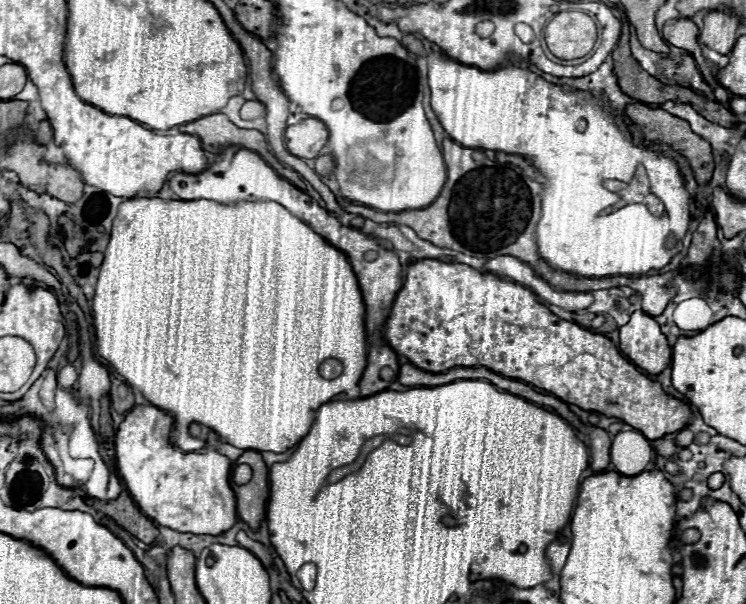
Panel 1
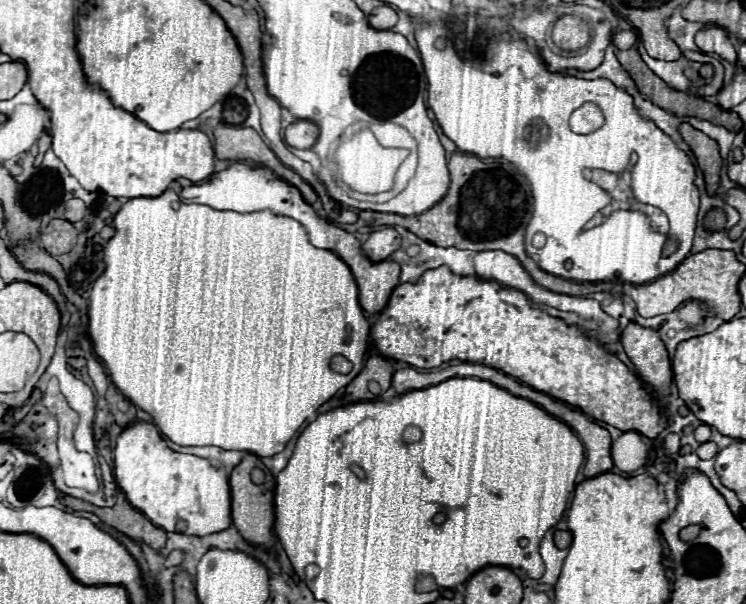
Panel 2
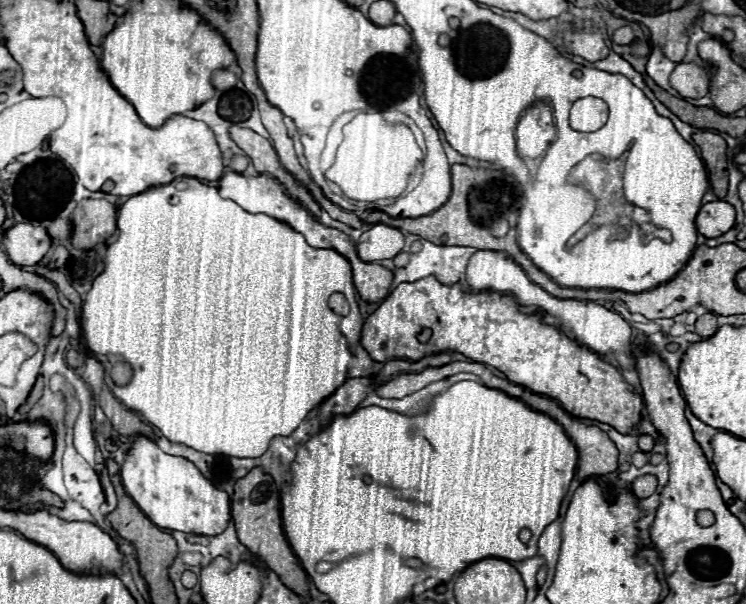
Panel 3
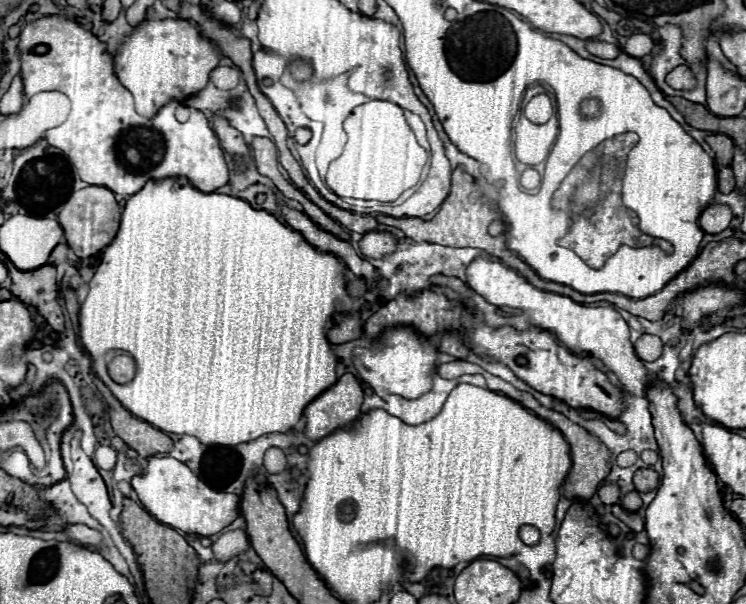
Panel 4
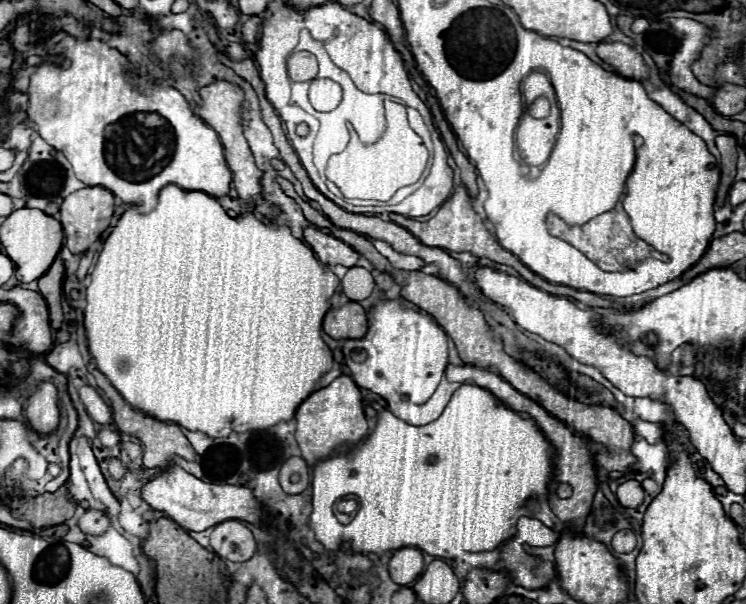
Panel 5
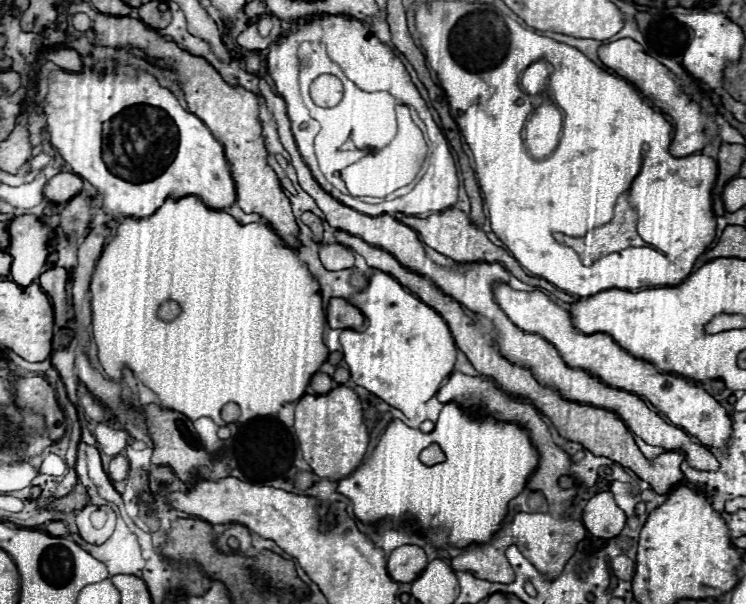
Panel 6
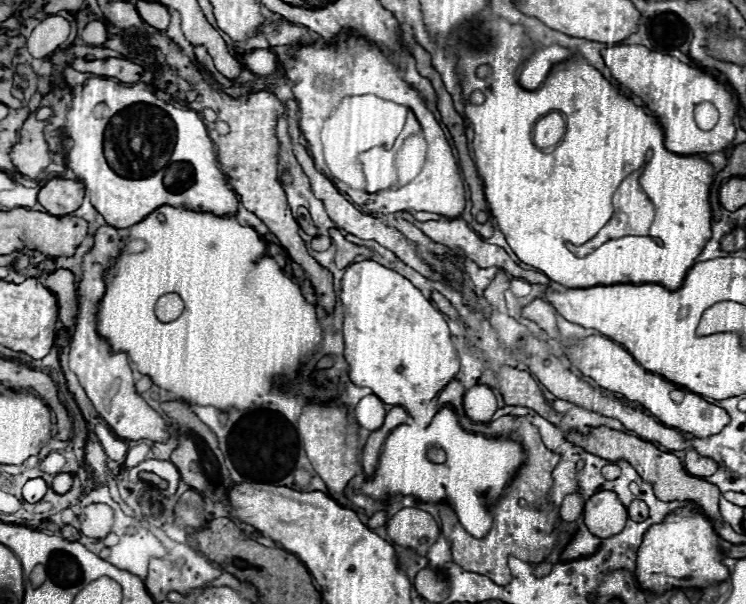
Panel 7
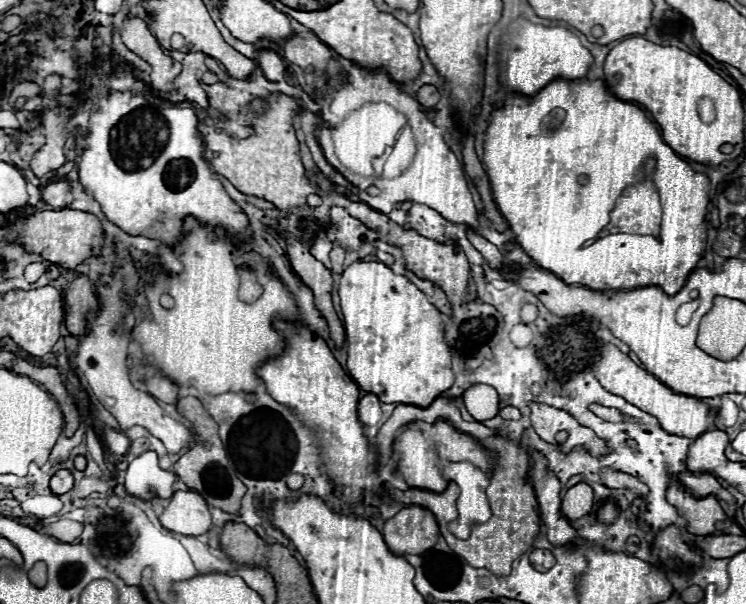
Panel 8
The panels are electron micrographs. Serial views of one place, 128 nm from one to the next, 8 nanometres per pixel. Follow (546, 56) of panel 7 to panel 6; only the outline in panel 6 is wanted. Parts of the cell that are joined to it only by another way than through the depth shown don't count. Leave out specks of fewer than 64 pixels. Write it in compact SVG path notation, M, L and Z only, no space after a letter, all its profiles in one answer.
M544 60L530 64L522 72L522 80L520 80L524 92L530 96L540 96L546 90L546 82L548 82L548 64Z

